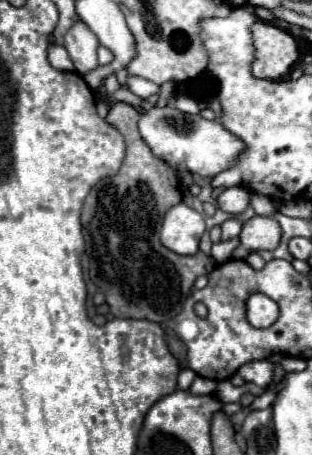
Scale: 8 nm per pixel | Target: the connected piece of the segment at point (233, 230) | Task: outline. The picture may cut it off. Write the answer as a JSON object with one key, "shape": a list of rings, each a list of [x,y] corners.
{"shape":[[[229,218],[227,222],[221,224],[221,230],[223,230],[223,240],[229,240],[229,238],[237,238],[239,232],[241,232],[241,226],[243,222],[239,218]]]}

